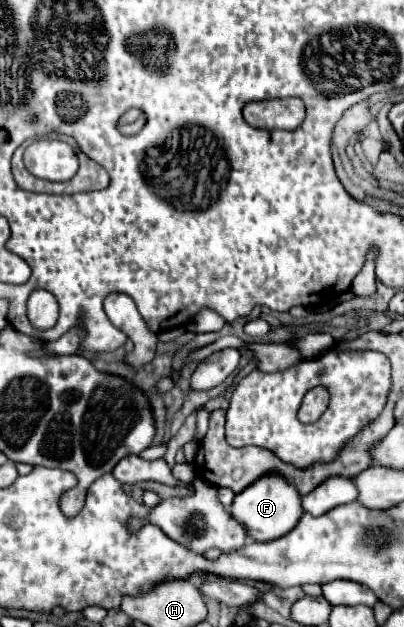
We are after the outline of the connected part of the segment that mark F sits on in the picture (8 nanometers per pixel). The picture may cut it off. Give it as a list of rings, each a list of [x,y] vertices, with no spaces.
[[[264,474],[262,478],[252,482],[248,488],[244,488],[234,498],[230,512],[238,522],[242,522],[248,528],[248,534],[258,542],[276,540],[276,538],[288,534],[288,530],[292,530],[292,526],[304,514],[300,492],[296,490],[296,486],[292,482],[288,482],[280,474]]]

